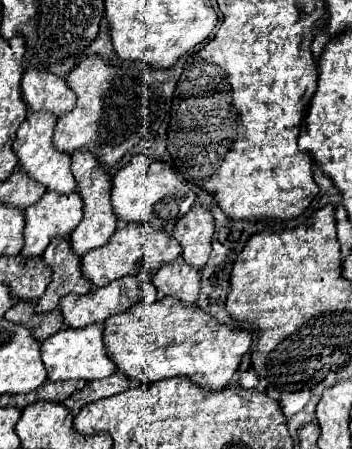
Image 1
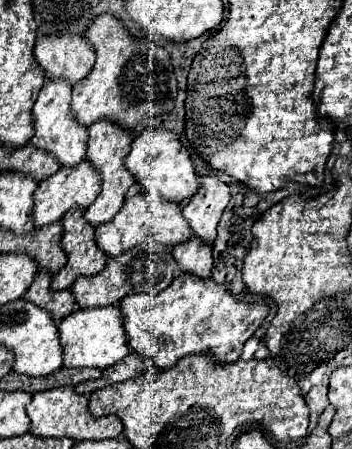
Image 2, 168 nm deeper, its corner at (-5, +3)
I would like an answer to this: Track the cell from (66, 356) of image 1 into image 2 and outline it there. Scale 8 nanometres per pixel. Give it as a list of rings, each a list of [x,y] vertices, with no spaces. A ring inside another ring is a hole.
[[[119,305],[73,311],[59,323],[59,337],[61,337],[61,347],[65,353],[65,361],[63,361],[65,367],[107,369],[115,365],[117,361],[121,361],[131,351],[125,329],[123,329],[123,313]]]

